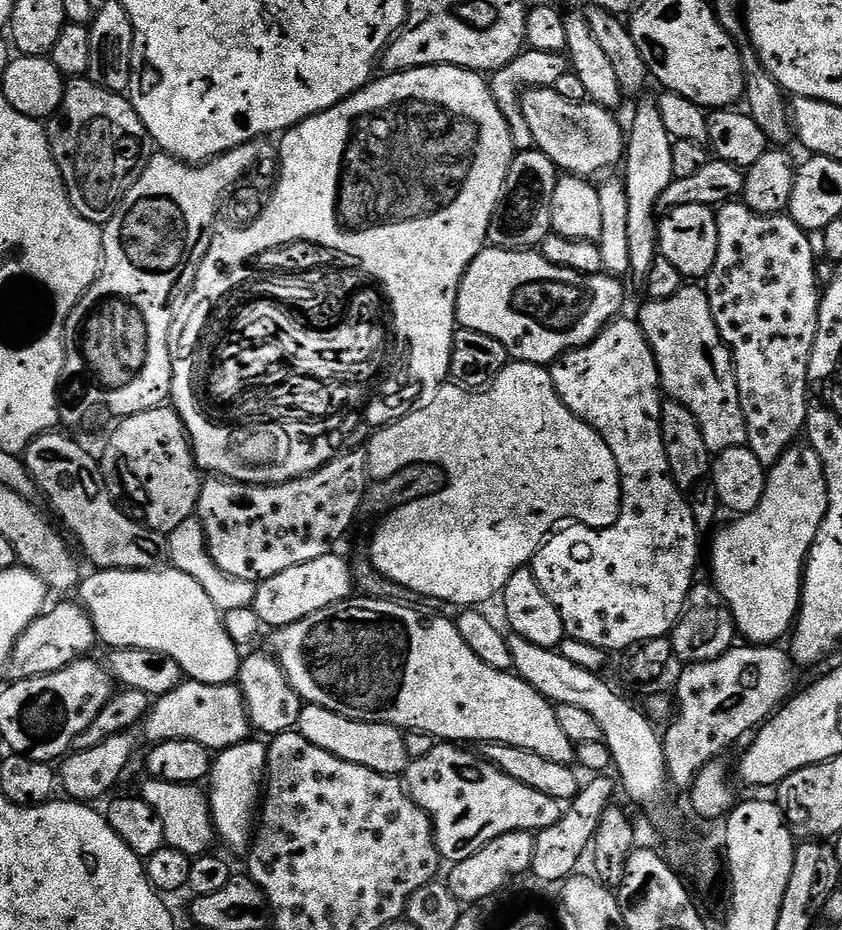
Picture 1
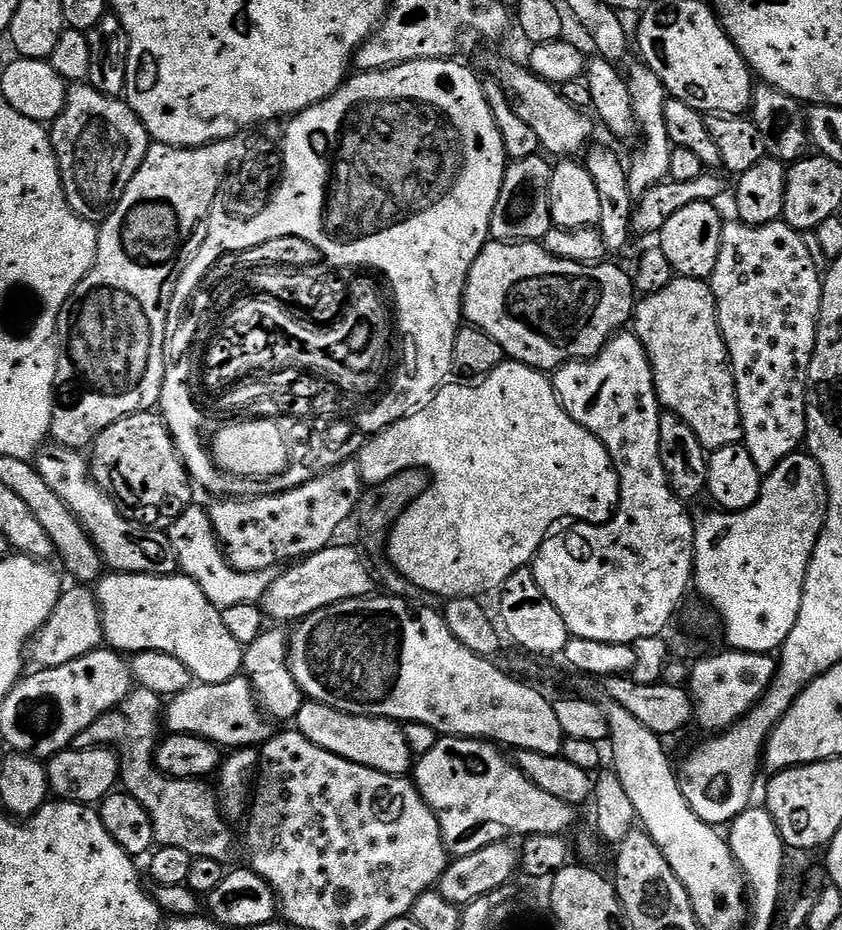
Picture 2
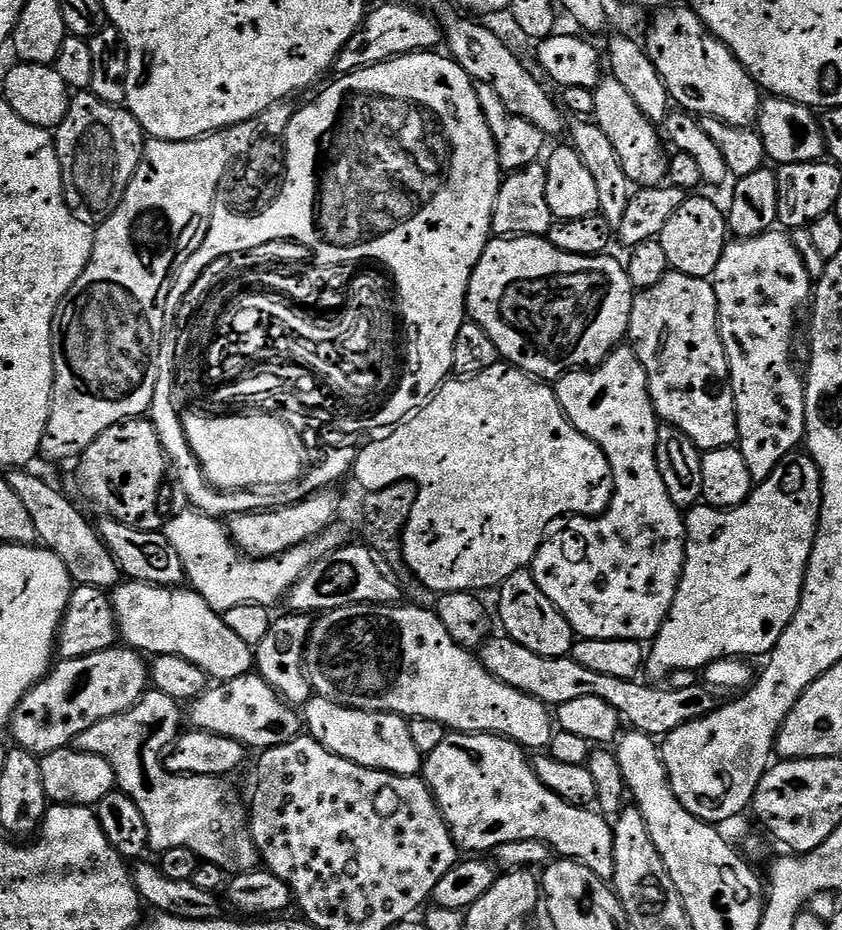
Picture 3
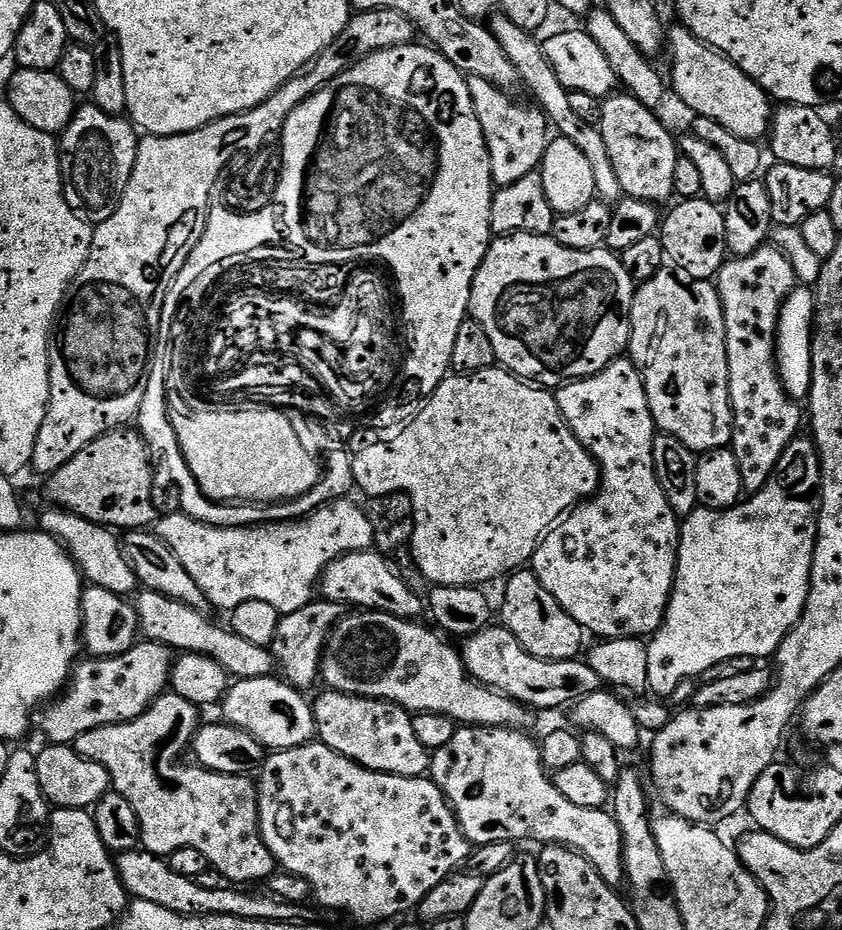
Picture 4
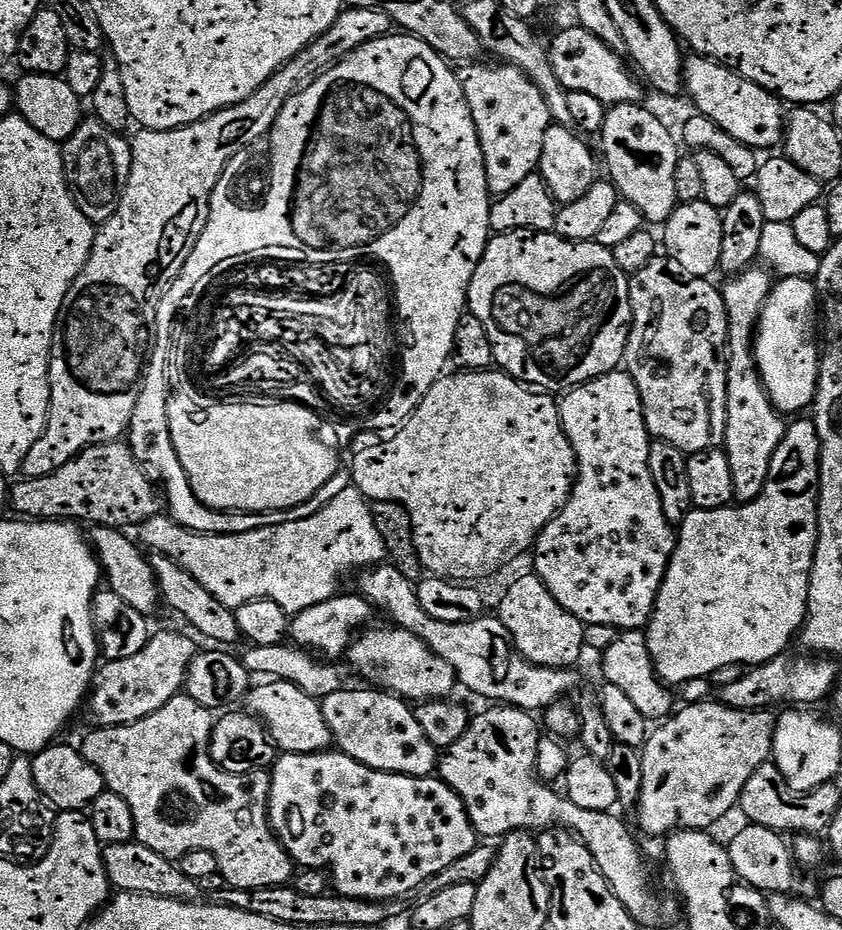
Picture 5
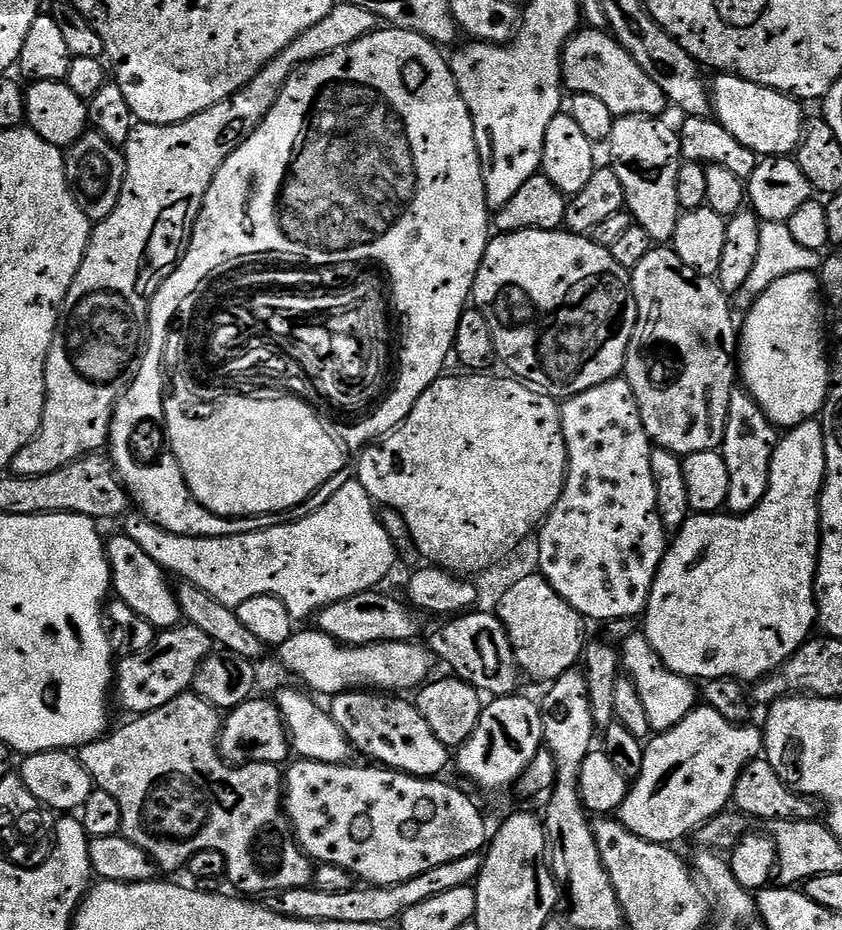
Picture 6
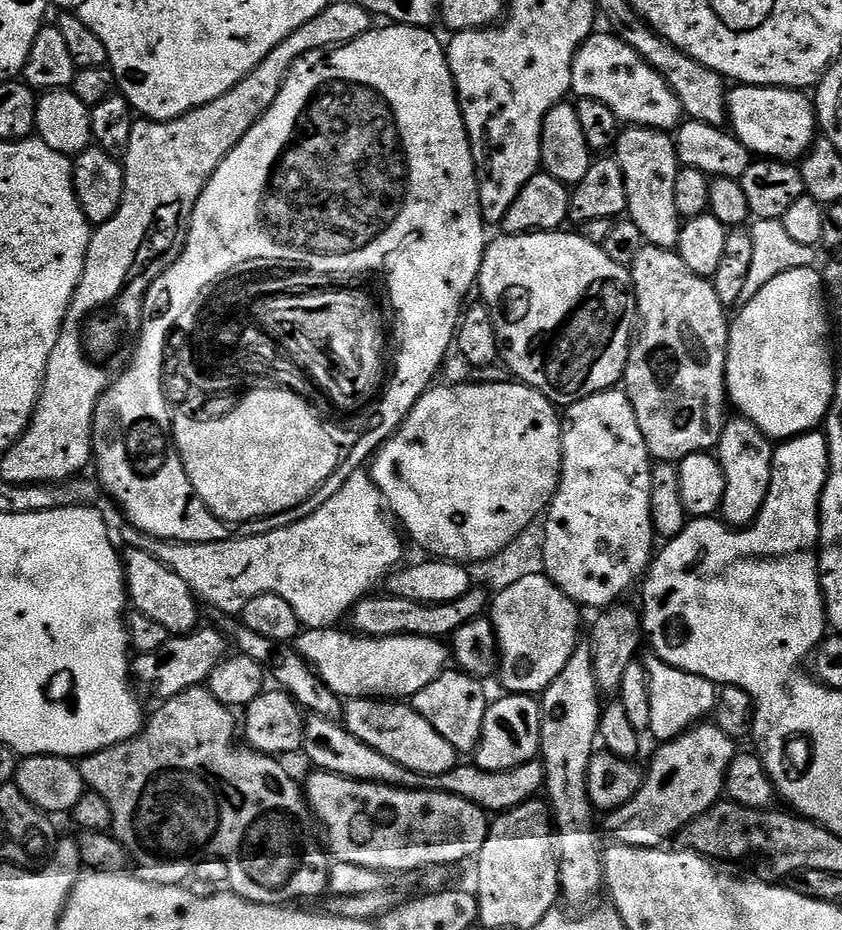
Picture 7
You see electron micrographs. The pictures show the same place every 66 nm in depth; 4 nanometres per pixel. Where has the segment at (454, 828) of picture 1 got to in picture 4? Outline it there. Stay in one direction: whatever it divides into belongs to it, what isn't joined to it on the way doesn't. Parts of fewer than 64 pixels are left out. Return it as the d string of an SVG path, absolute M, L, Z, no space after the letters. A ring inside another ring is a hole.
M460 726L457 727L454 738L446 742L446 746L431 753L430 778L451 804L469 845L479 846L507 840L541 840L539 843L544 846L558 844L588 859L606 883L613 886L623 885L626 880L624 842L616 817L604 808L574 806L574 802L562 798L553 777L545 769L541 745L537 741L535 744L528 734L527 731L518 728Z

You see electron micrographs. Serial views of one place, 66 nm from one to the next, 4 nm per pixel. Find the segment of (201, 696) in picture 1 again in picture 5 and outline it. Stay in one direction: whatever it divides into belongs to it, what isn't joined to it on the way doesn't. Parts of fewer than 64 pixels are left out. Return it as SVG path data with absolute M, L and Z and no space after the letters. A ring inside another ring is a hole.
M269 679L251 689L246 697L246 708L257 720L264 723L273 744L281 753L310 754L327 752L333 747L332 731L324 717L321 701L307 696L297 684L285 680Z

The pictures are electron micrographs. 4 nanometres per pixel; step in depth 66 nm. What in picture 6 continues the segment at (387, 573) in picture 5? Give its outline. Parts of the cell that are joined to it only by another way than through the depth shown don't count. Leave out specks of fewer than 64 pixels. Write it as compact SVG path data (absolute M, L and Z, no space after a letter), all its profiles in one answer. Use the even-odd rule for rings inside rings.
M469 611L445 619L441 628L432 632L432 637L426 640L427 647L433 657L452 667L451 675L457 680L466 680L481 693L489 697L515 696L516 688L522 681L521 673L516 666L516 655L508 637L508 630L496 612L482 613Z

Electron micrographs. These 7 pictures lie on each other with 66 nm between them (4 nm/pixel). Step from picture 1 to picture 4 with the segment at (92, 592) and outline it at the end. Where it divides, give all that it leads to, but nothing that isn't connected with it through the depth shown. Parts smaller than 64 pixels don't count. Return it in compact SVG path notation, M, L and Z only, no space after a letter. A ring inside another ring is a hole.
M147 590L141 591L135 597L134 605L140 619L140 631L147 639L154 640L157 644L165 644L168 648L179 650L181 653L197 652L217 660L232 678L245 680L273 675L274 661L267 647L248 642L227 627L219 628L214 621L207 620L209 617L205 613Z

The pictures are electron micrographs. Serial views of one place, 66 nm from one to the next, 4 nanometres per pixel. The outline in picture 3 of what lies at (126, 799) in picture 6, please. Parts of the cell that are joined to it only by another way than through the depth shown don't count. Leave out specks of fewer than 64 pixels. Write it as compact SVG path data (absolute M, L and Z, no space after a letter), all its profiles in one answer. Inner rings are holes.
M155 690L145 692L144 697L128 712L102 722L94 722L90 730L82 730L74 741L77 752L94 754L110 762L110 770L116 775L116 788L125 792L138 806L142 818L146 821L146 830L150 833L149 849L159 854L174 850L174 846L186 846L200 856L201 861L218 866L226 874L254 872L261 867L260 851L252 837L250 812L246 800L239 796L227 783L227 779L218 776L176 776L164 766L164 758L172 743L182 731L180 725L181 705L170 694Z

